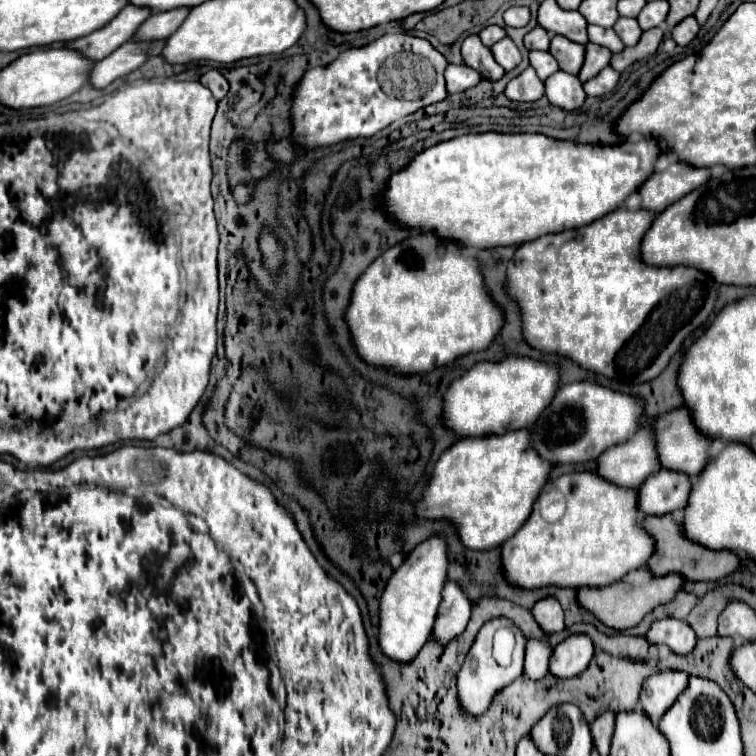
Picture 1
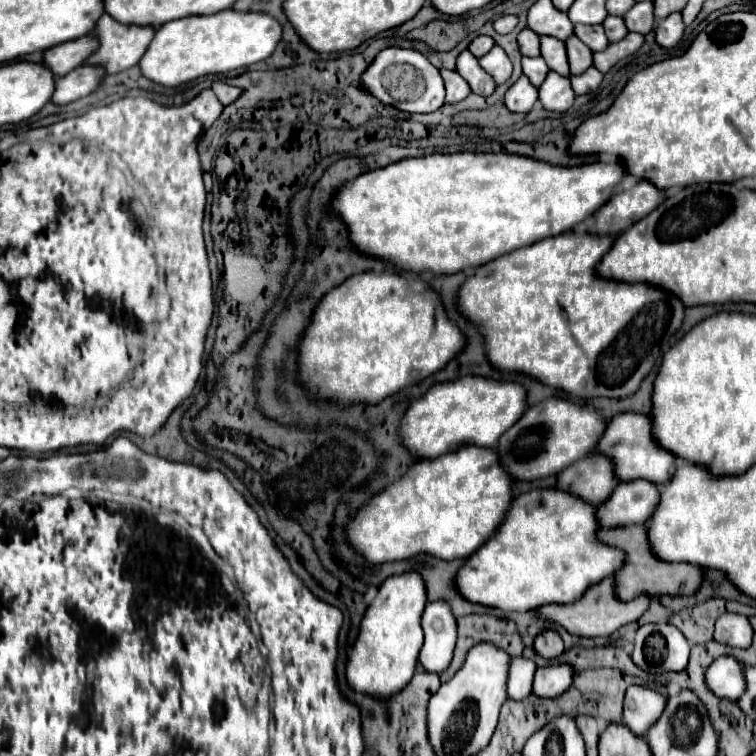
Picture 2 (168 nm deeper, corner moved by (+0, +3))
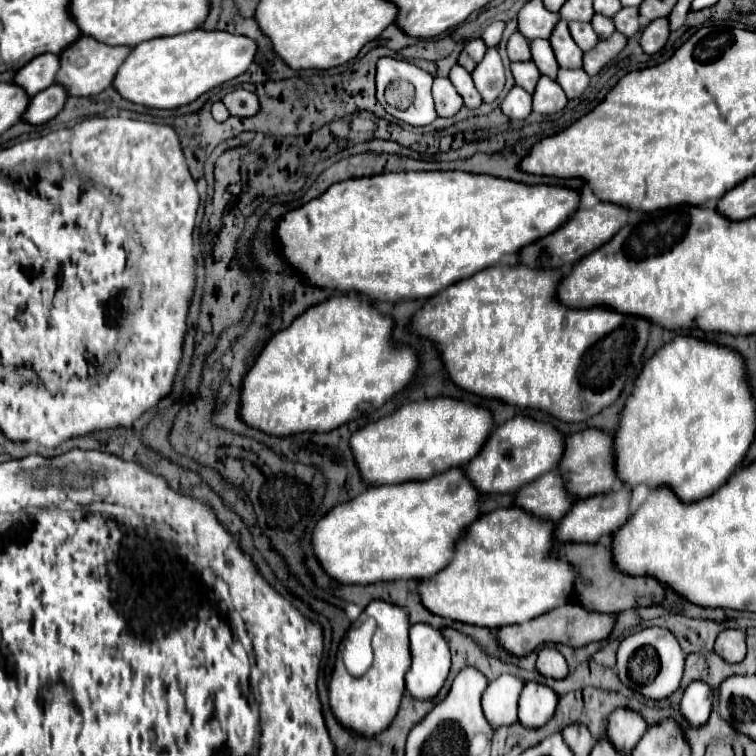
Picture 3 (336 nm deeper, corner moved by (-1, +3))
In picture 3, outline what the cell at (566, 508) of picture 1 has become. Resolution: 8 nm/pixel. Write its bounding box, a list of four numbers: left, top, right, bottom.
[417,507,573,629]

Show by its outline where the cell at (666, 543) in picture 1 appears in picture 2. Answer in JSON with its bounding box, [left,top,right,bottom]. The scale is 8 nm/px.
[598,525,704,601]

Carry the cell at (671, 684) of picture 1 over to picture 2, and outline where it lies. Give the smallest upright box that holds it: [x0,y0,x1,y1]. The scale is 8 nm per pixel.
[624,685,668,735]

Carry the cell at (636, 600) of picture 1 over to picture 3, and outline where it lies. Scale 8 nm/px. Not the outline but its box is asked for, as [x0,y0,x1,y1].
[497,603,615,657]

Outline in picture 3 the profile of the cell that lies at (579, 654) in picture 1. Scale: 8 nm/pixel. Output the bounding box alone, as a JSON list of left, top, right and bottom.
[519,683,557,729]

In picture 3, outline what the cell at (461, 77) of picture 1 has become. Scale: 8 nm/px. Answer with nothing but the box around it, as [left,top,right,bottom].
[433,77,463,117]

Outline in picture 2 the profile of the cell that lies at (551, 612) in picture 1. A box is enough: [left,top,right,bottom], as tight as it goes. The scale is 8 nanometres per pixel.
[534,629,564,659]

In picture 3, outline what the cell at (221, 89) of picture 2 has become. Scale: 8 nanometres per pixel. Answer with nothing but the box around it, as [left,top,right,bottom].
[223,89,259,117]

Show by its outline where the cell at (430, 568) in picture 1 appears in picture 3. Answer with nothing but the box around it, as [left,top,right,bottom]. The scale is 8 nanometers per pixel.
[329,601,409,737]

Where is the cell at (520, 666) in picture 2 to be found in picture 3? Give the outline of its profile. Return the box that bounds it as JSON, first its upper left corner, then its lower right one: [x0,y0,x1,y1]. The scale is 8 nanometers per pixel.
[483,675,523,731]

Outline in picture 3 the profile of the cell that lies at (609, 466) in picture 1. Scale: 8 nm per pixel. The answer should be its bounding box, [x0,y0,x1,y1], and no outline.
[513,471,573,521]

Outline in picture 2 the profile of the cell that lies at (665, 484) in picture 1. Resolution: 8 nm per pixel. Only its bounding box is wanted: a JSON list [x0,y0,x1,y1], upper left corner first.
[598,481,660,527]

